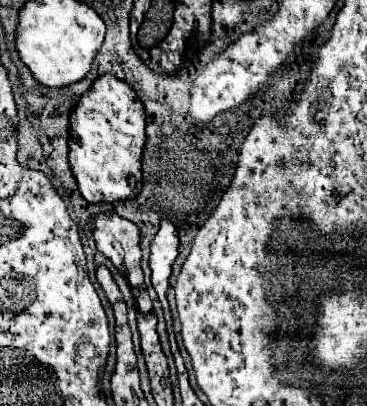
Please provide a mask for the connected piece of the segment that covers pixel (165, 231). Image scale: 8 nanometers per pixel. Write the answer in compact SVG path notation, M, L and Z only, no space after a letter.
M160 220L160 230L156 232L150 246L150 270L152 270L152 286L158 292L160 300L166 300L168 278L172 272L172 264L178 256L178 232L170 220Z

